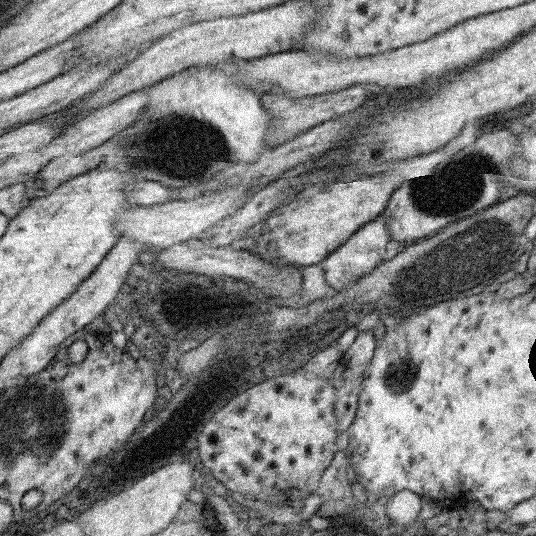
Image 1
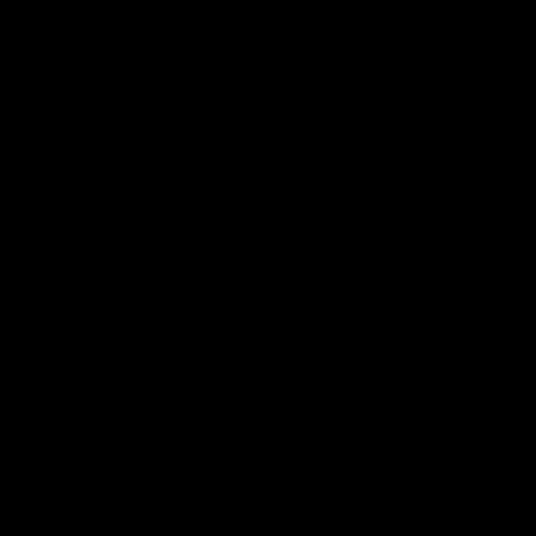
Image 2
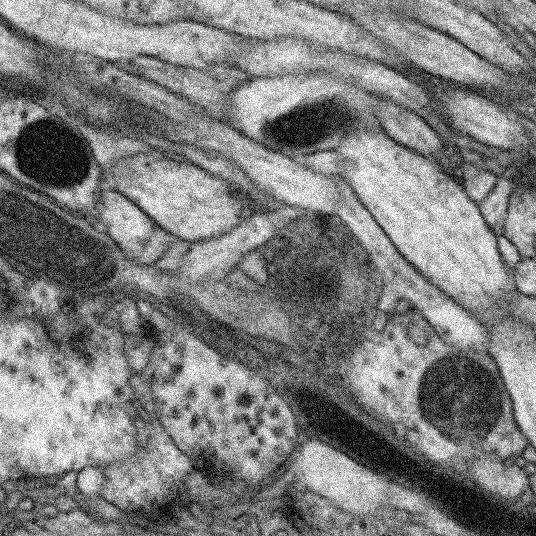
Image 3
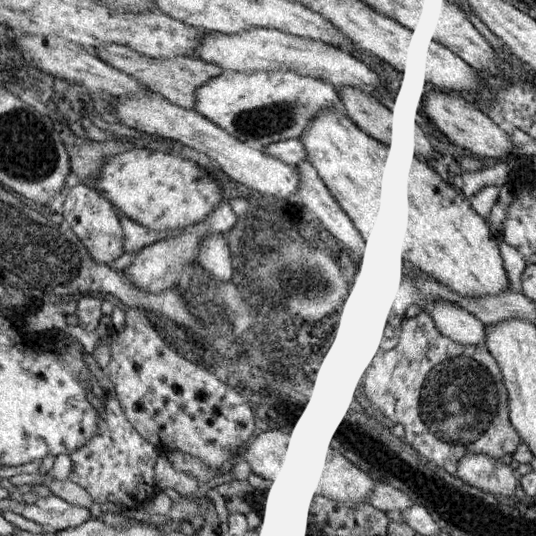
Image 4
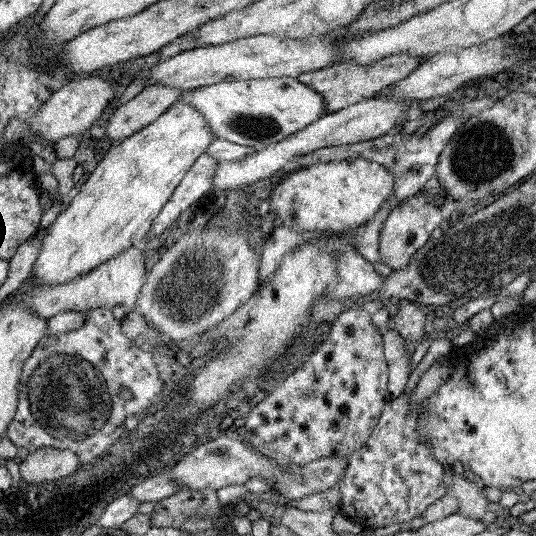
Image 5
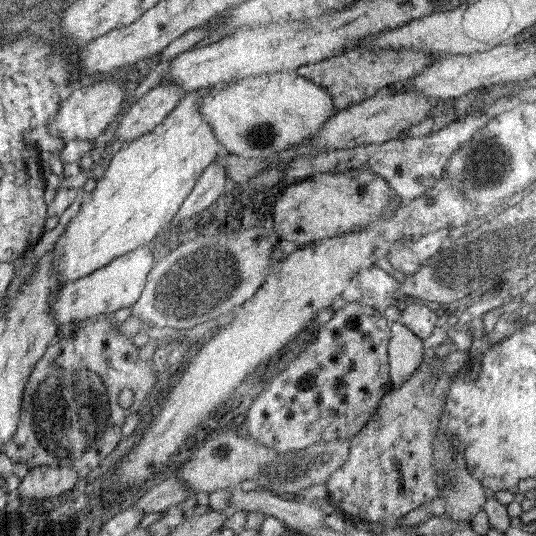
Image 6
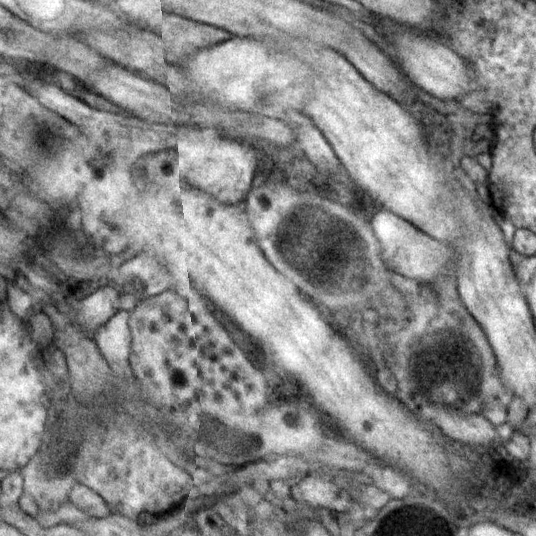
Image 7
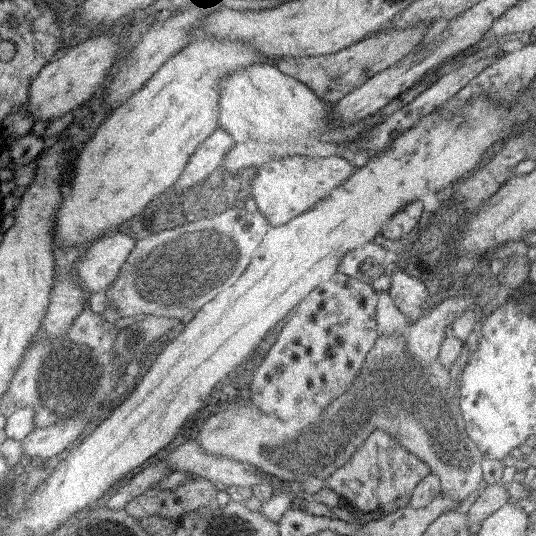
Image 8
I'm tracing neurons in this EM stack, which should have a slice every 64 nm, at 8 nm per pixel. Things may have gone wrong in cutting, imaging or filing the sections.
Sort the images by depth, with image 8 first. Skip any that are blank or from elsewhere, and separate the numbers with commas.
8, 7, 6, 5, 4, 3, 1

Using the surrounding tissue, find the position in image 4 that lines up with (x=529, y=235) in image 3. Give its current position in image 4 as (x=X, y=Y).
(x=532, y=243)

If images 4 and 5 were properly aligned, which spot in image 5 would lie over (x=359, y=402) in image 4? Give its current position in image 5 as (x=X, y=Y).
(x=175, y=401)

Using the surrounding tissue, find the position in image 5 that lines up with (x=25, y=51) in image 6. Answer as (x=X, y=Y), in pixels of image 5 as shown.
(x=18, y=38)

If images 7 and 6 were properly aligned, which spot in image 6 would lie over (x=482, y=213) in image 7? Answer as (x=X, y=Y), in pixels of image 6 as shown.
(x=47, y=247)

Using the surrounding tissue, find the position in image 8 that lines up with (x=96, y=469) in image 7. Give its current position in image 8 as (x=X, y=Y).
(x=416, y=459)

